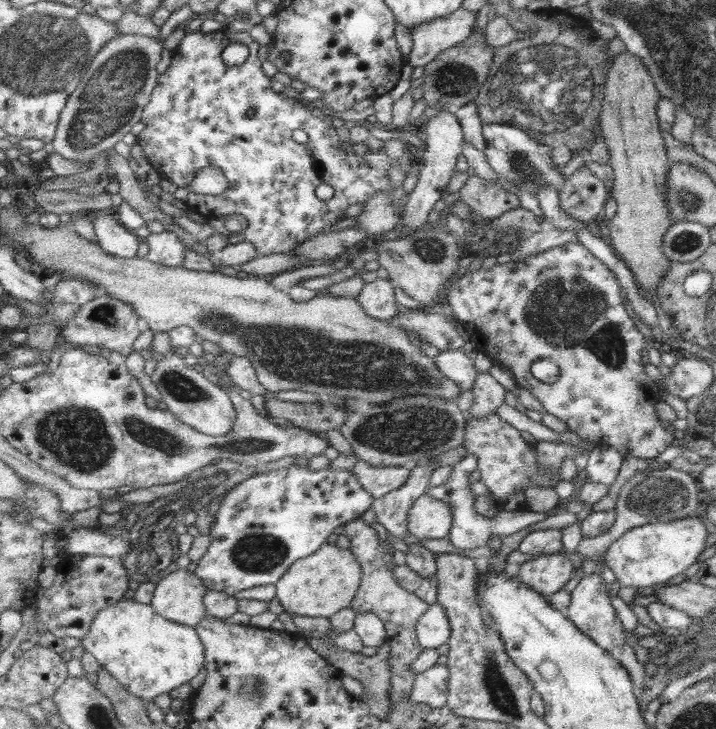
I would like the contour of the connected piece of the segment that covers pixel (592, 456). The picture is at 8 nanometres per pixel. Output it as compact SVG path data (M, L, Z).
M594 445L588 452L588 459L585 466L586 477L591 482L609 486L613 484L617 471L622 462L617 450L607 446Z

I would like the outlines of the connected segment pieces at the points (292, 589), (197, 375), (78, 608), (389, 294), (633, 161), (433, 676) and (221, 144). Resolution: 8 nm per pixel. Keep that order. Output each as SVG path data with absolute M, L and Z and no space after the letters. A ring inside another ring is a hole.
M335 543L321 546L317 553L311 557L301 559L290 567L288 573L276 584L276 598L289 615L307 615L310 617L329 618L337 614L343 608L352 607L352 601L360 590L364 570L361 567L358 557L347 548L337 547Z
M171 352L164 355L164 358L157 362L151 379L160 391L167 409L183 422L203 434L216 437L229 434L233 430L237 422L237 412L230 393L225 392L224 385L213 384L201 372L194 370L193 366L187 365L181 354Z
M69 555L62 558L57 571L45 595L37 599L34 619L39 630L45 626L47 631L63 638L85 638L97 618L97 613L124 600L123 596L129 590L128 571L119 558Z
M377 278L365 283L365 287L359 293L358 301L365 311L375 319L394 321L395 316L401 310L395 302L395 283L391 279Z
M627 51L612 57L598 116L608 152L607 165L613 171L613 188L609 196L617 205L614 216L609 220L609 246L619 259L627 263L647 299L652 298L661 273L669 265L667 256L661 252L661 237L674 222L664 204L664 185L671 160L667 158L656 120L655 109L659 98L641 58Z
M437 664L418 674L413 687L412 700L433 708L447 705L449 696L450 669L446 664Z
M200 29L187 32L184 37L180 40L179 46L174 50L172 64L168 69L168 72L160 76L159 85L153 90L152 101L145 108L142 121L145 123L146 127L139 134L137 139L137 144L142 147L142 150L146 154L150 164L161 174L161 177L167 178L172 181L178 187L189 188L195 176L202 168L207 168L210 166L216 166L223 170L226 177L228 177L230 188L224 194L219 194L218 196L210 196L209 194L198 194L197 192L190 192L188 198L184 203L184 208L193 210L203 217L221 218L221 216L231 216L231 214L245 214L245 218L251 222L251 226L257 230L255 236L251 236L249 242L253 243L258 249L259 254L270 255L277 253L297 253L295 252L295 245L297 243L303 243L303 241L309 239L309 237L315 236L323 229L325 226L331 226L335 222L345 218L345 210L349 206L354 204L364 204L374 194L380 194L380 192L388 192L390 190L389 172L383 170L377 170L377 168L371 168L367 164L367 160L363 157L357 156L353 153L353 148L351 148L353 142L343 142L339 140L337 136L337 130L333 126L332 114L327 115L325 112L321 112L319 109L309 110L306 108L306 103L301 101L299 98L293 100L291 98L284 97L281 93L273 92L271 90L271 85L273 80L263 72L261 68L261 58L259 58L259 46L260 43L252 37L249 31L238 32L235 30L222 29L218 31L213 31L209 33L202 32ZM231 44L243 44L249 48L249 57L240 66L230 66L225 63L223 59L223 51L225 51ZM255 108L255 116L251 119L247 119L247 110ZM295 129L301 129L307 133L309 140L307 143L300 144L293 140L293 132ZM319 184L330 185L334 189L334 196L330 200L319 200L315 190Z

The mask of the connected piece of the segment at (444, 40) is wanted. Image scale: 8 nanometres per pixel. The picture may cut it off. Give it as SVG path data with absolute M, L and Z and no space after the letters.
M461 7L447 16L423 21L417 27L411 27L413 49L409 65L414 69L424 68L443 51L466 41L477 26L476 17L477 13Z

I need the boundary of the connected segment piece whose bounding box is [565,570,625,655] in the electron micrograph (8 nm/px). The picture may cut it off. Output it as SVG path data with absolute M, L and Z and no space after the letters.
M596 570L596 573L589 574L589 576L581 576L579 583L573 588L570 595L571 600L565 617L571 619L573 625L581 633L593 639L597 646L615 655L615 650L618 650L621 645L625 645L625 632L615 614L615 610L610 606L610 599L605 592L605 584L601 579L601 574Z

